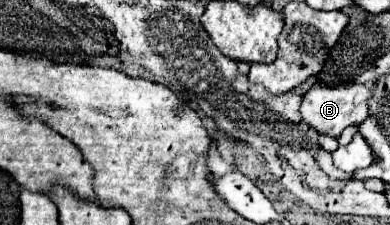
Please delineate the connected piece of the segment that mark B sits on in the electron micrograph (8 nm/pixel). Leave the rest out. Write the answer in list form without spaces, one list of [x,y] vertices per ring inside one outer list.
[[[346,85],[346,87],[310,87],[304,95],[302,95],[302,103],[300,103],[300,115],[302,121],[306,121],[308,125],[312,125],[314,129],[322,131],[322,133],[330,133],[334,137],[338,137],[344,127],[348,125],[358,125],[368,117],[368,101],[370,101],[372,89],[366,85]]]

